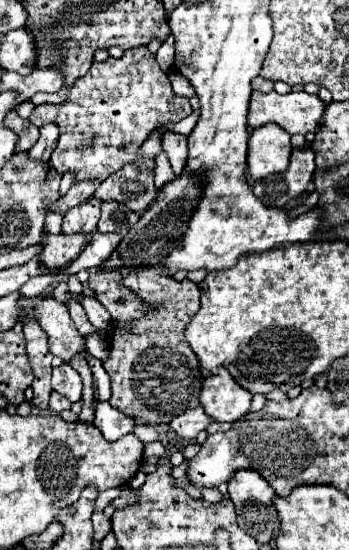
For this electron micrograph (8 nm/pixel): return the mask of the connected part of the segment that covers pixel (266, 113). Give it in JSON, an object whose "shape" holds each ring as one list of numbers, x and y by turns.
{"shape":[[253,91,247,125,255,129,265,123,275,123,289,135,295,133,307,135,317,131,323,111,325,103,317,95,309,95,305,91,301,93,293,91,289,95,279,95,275,91,271,93]]}

